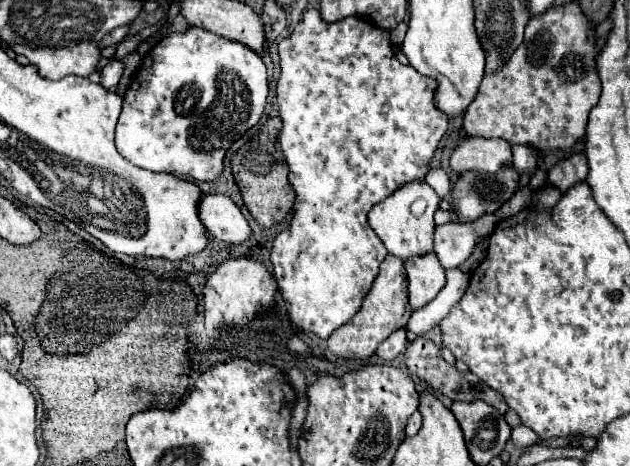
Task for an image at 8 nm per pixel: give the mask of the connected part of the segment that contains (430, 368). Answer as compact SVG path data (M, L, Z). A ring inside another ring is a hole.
M418 337L412 343L408 343L408 349L406 349L406 367L408 367L408 371L414 377L418 377L420 381L424 381L438 395L444 393L444 395L448 395L454 401L466 401L466 403L470 403L474 399L482 399L488 405L492 405L494 409L498 409L500 415L506 415L506 411L508 411L508 405L506 405L506 401L504 401L502 395L498 395L494 389L486 387L486 383L482 383L476 375L462 373L454 365L448 365L444 361L442 353L440 353L440 347L436 347L432 343L432 339L428 339L428 337Z

